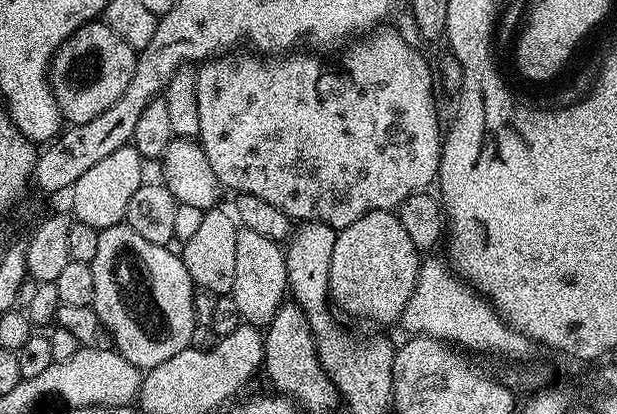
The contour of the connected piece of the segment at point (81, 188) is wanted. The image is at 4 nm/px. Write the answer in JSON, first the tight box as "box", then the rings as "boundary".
{"box":[72,144,144,232],"boundary":[[[132,144],[122,146],[116,152],[112,152],[112,156],[104,156],[100,164],[92,164],[92,168],[88,168],[88,172],[84,172],[84,176],[80,176],[80,180],[76,180],[72,188],[73,217],[99,232],[119,225],[126,217],[132,196],[136,196],[136,192],[144,184],[142,165],[143,156]]]}

